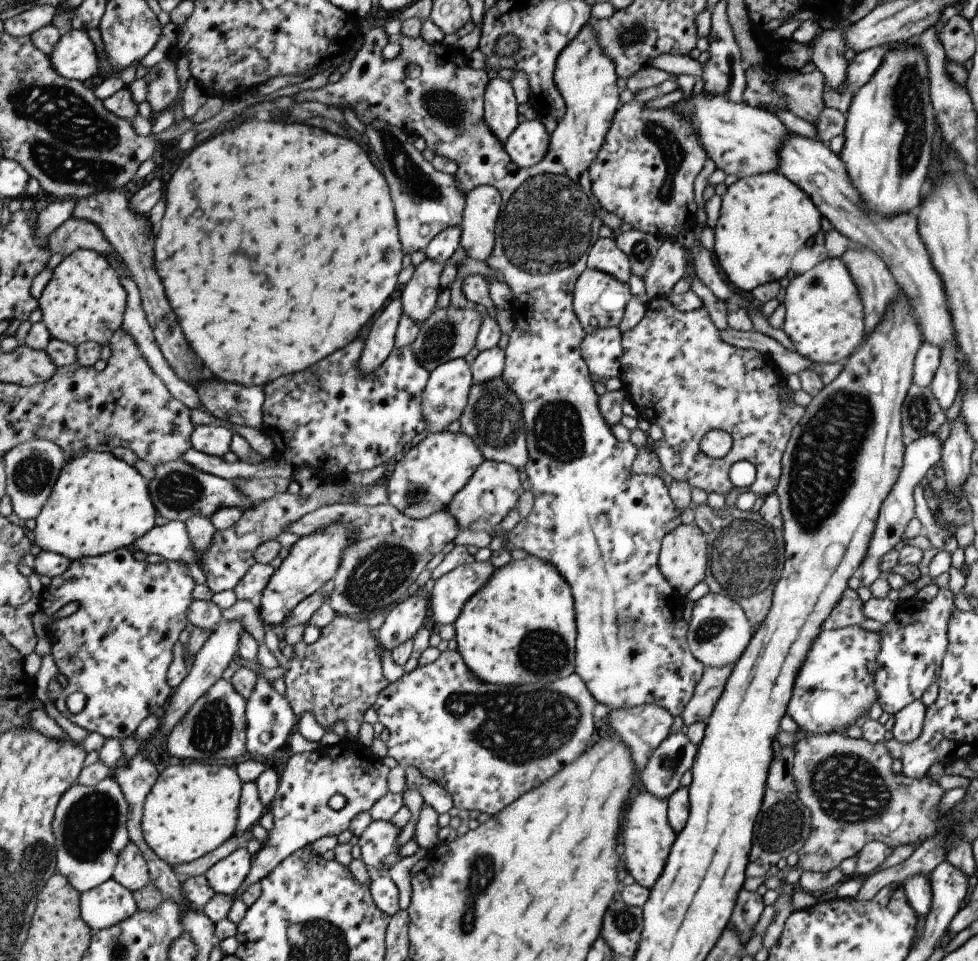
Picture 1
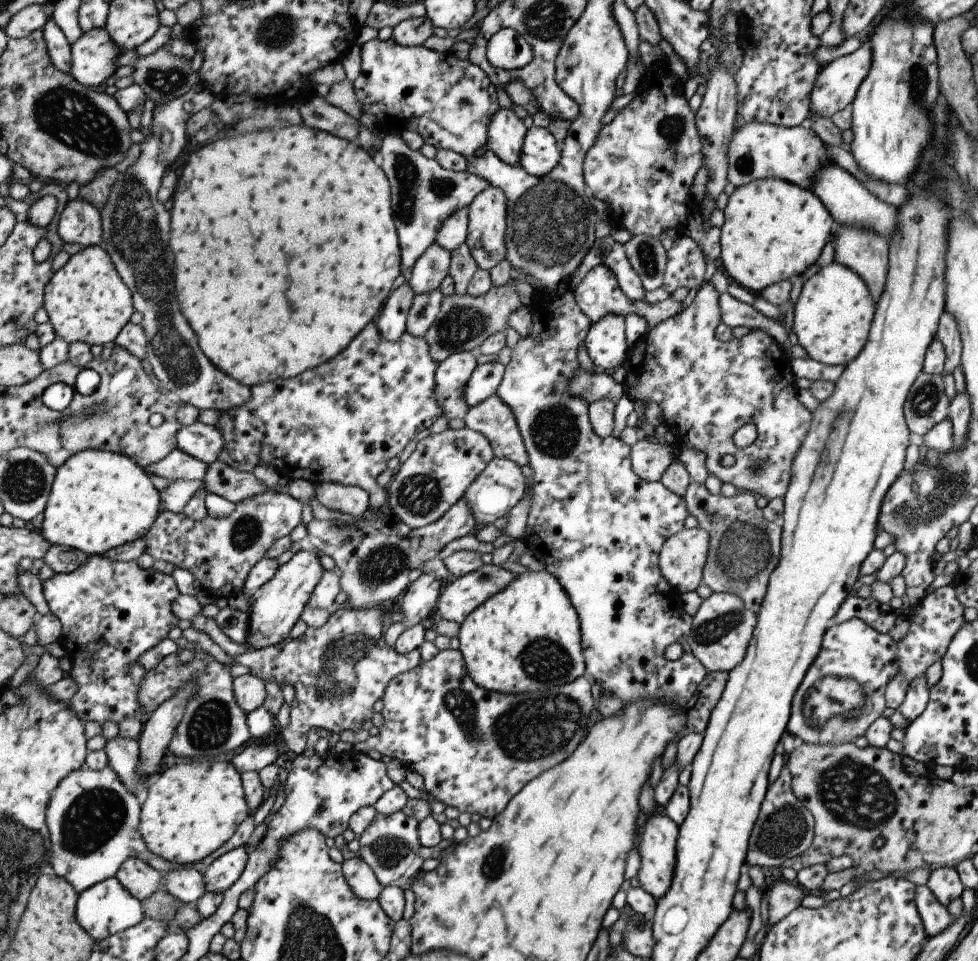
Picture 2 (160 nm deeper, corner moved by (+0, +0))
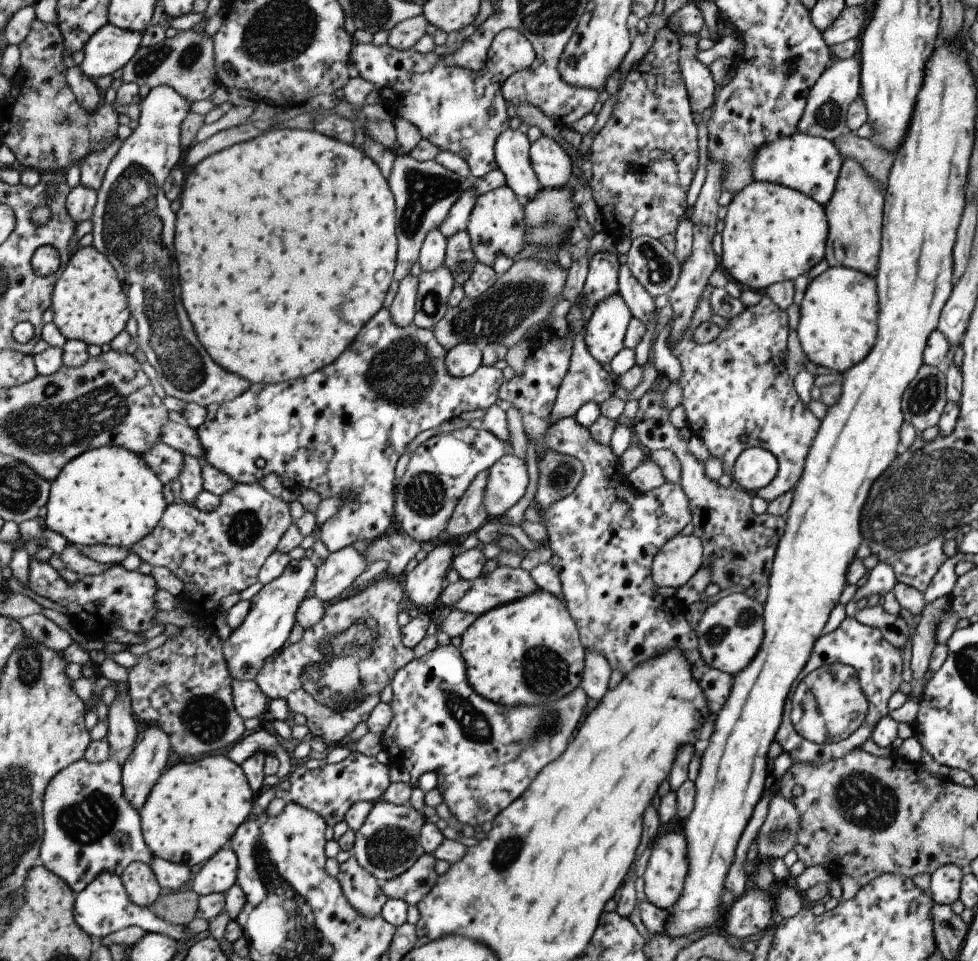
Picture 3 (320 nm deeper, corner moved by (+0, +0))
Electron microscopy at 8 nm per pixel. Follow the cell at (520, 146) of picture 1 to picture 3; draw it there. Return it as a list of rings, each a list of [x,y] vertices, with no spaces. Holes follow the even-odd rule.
[[[542,135],[528,147],[529,160],[541,188],[562,189],[572,181],[571,159],[551,137]]]

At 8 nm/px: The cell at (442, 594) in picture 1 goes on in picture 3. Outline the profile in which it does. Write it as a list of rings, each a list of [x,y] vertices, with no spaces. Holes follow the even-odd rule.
[[[498,565],[492,572],[470,581],[467,592],[449,608],[482,615],[499,605],[523,598],[534,590],[537,586],[529,571]]]

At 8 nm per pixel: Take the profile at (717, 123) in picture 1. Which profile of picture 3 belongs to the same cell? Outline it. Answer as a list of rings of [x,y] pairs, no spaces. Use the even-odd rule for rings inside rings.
[[[795,132],[759,148],[752,157],[752,177],[755,181],[767,181],[792,188],[810,196],[824,207],[833,196],[842,159],[833,142]]]

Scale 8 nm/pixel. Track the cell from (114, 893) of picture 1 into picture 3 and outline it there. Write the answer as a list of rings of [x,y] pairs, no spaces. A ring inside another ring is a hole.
[[[102,873],[95,877],[95,880],[76,896],[74,913],[77,924],[96,941],[107,936],[110,932],[115,932],[129,925],[139,926],[145,932],[169,936],[176,941],[190,936],[183,925],[168,923],[159,918],[150,908],[138,907],[132,902],[126,895],[121,876],[117,876],[115,873]]]

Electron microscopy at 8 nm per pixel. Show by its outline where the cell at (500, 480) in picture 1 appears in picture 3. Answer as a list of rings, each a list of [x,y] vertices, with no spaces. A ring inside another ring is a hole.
[[[507,454],[496,460],[488,468],[482,500],[489,518],[495,521],[503,519],[505,510],[523,496],[525,486],[527,471],[523,459]]]

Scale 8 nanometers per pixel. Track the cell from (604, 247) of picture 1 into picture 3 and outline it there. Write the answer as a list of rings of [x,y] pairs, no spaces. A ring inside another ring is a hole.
[[[626,263],[618,265],[618,290],[623,302],[627,305],[630,315],[640,320],[644,326],[652,320],[657,311],[650,294],[631,276]]]

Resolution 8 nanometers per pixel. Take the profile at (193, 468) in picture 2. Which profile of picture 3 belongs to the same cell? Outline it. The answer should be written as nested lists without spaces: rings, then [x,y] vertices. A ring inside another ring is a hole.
[[[159,440],[147,447],[143,460],[164,485],[177,478],[182,465],[182,454]]]

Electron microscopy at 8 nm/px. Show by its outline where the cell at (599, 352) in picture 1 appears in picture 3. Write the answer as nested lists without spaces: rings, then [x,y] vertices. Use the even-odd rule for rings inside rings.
[[[618,292],[592,307],[584,326],[584,343],[593,360],[600,365],[607,364],[624,348],[624,332],[631,317]]]

